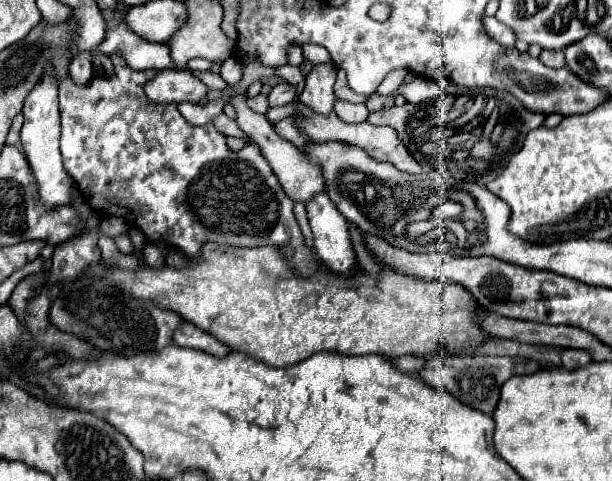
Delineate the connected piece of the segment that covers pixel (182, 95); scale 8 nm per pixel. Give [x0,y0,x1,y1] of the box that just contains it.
[146,69,208,105]

